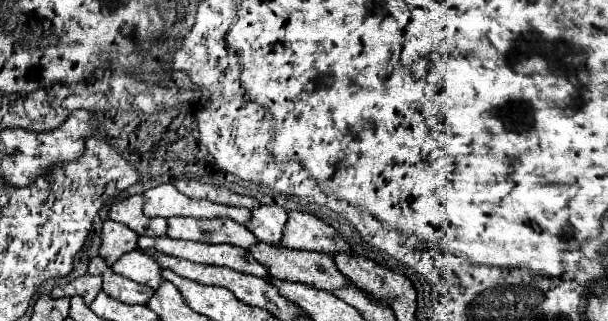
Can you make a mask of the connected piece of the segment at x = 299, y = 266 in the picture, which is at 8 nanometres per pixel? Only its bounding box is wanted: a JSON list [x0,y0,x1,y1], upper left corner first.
[251,243,349,293]

